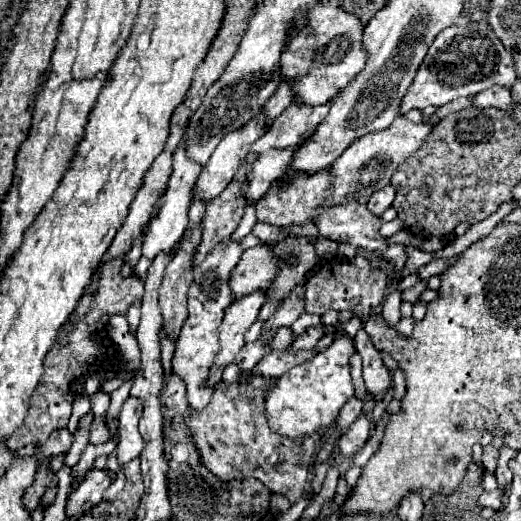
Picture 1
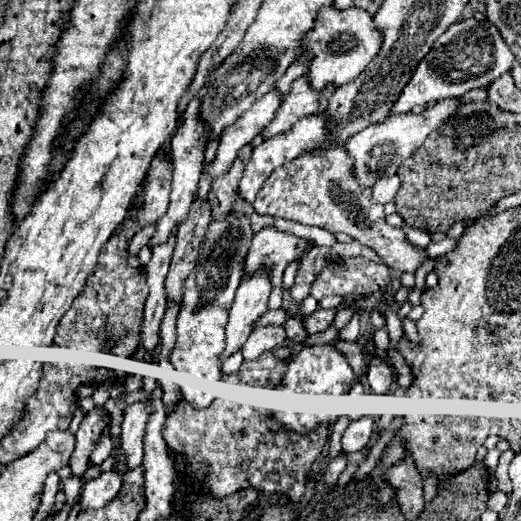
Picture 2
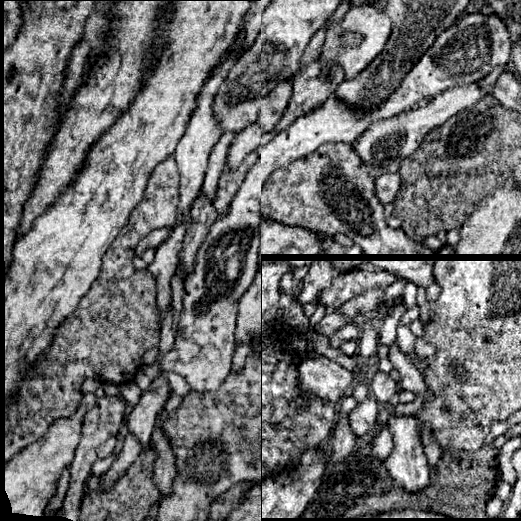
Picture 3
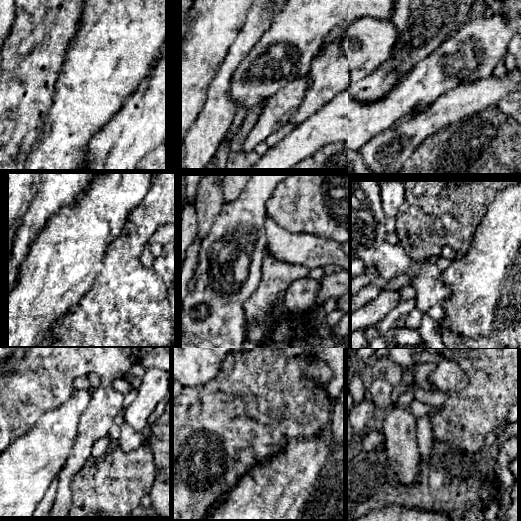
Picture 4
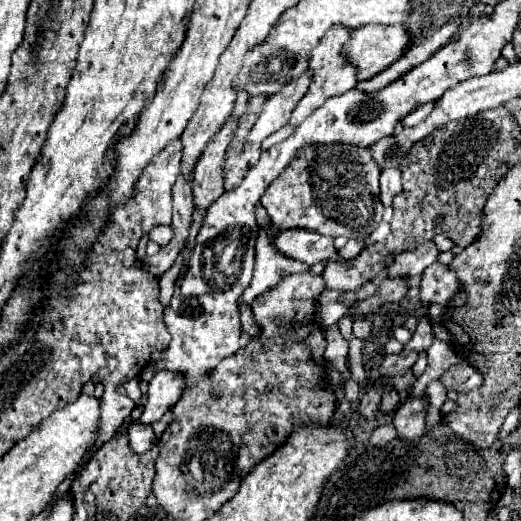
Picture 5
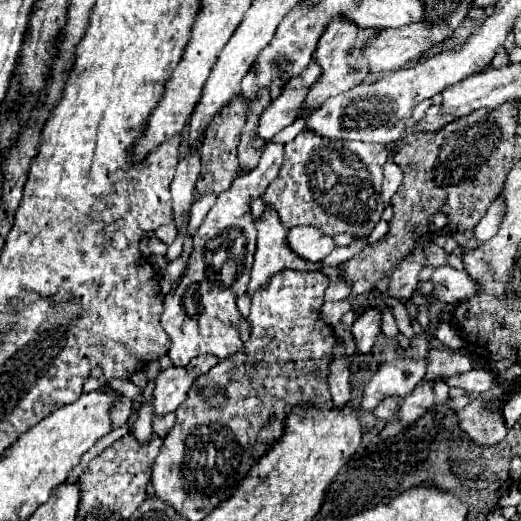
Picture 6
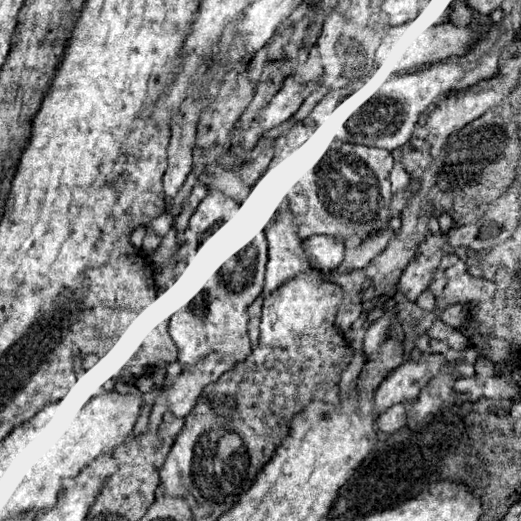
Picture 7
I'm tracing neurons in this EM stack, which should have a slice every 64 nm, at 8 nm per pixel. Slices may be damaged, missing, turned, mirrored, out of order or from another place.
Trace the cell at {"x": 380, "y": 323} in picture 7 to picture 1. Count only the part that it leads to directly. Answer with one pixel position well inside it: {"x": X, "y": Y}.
{"x": 274, "y": 365}

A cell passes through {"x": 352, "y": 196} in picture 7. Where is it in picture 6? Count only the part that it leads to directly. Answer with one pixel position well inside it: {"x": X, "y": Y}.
{"x": 337, "y": 185}

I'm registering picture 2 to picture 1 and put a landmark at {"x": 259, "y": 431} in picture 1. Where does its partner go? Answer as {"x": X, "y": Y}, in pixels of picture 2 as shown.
{"x": 259, "y": 439}

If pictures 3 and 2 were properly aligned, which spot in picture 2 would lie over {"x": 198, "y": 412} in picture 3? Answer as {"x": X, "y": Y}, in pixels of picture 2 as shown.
{"x": 194, "y": 422}

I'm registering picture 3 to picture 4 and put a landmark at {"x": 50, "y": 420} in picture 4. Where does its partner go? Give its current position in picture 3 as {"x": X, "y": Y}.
{"x": 59, "y": 424}

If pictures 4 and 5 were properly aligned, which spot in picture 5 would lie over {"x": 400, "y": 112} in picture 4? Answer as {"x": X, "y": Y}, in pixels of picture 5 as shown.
{"x": 400, "y": 113}

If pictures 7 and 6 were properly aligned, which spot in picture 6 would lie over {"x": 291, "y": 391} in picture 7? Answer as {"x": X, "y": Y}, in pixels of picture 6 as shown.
{"x": 282, "y": 383}

